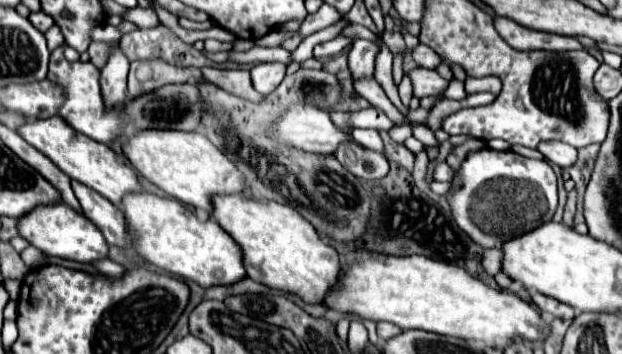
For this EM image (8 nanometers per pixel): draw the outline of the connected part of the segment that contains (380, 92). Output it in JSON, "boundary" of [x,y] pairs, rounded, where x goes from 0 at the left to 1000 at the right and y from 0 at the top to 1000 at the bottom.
{"boundary":[[[588,218],[588,223],[569,223],[569,251],[576,268],[582,268],[595,297],[601,302],[611,302],[627,336],[633,353],[646,347],[646,325],[643,314],[627,291],[627,280],[621,274],[617,251],[611,246],[611,234],[601,223],[601,218]]]}

